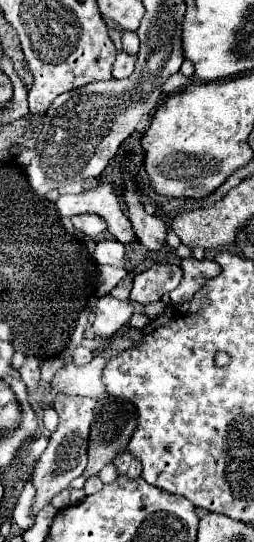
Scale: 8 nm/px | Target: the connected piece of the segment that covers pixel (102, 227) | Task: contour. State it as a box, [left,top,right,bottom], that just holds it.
[72,215,106,237]

